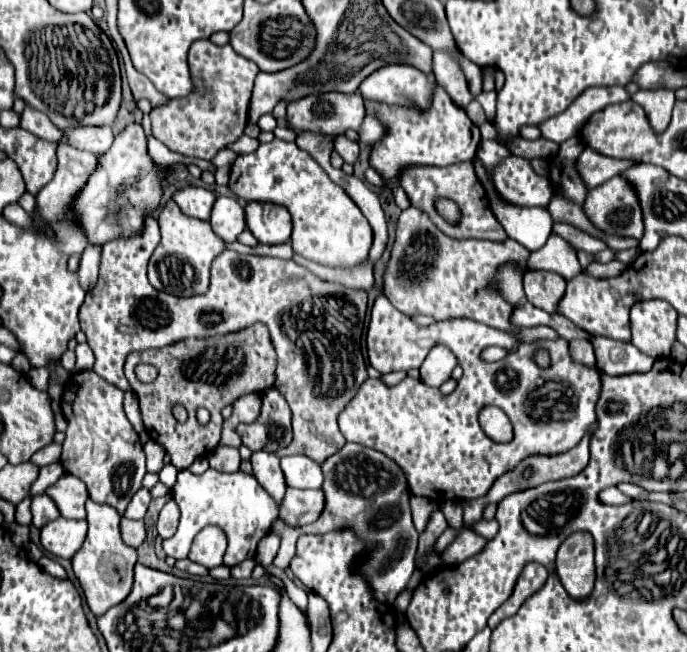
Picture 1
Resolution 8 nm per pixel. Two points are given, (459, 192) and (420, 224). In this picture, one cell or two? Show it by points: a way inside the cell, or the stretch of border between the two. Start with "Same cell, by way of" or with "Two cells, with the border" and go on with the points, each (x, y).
Two cells, with the border (412, 205), (428, 214), (430, 220), (446, 236), (457, 239), (488, 239), (492, 242), (509, 239)

